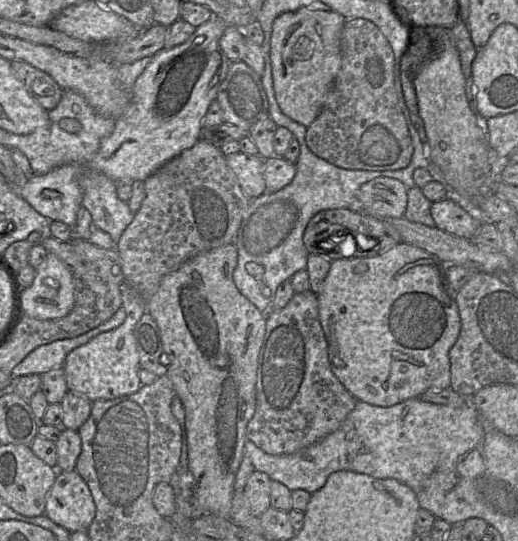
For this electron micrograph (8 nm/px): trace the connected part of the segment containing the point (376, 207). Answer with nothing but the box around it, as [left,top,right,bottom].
[357,177,407,218]

